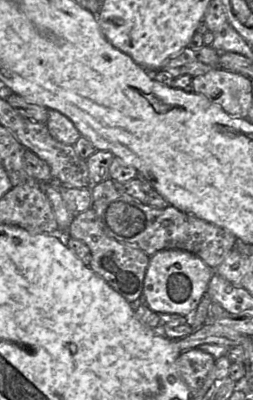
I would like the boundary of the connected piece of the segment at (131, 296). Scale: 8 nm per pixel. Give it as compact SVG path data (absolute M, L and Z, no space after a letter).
M92 208L74 216L69 229L69 237L84 242L91 253L89 268L103 278L128 303L135 306L143 302L143 282L149 258L142 250L123 244L108 237L101 226L95 211Z

